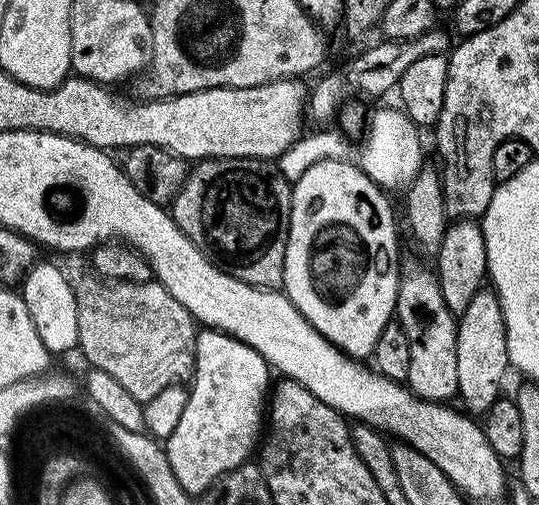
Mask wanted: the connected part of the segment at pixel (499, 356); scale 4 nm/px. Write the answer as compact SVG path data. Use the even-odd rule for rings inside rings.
M482 287L472 297L467 311L457 317L457 338L455 339L455 360L459 371L457 397L464 412L469 415L484 415L502 396L501 384L505 372L510 372L509 352L505 320L499 307L497 292L491 287Z

